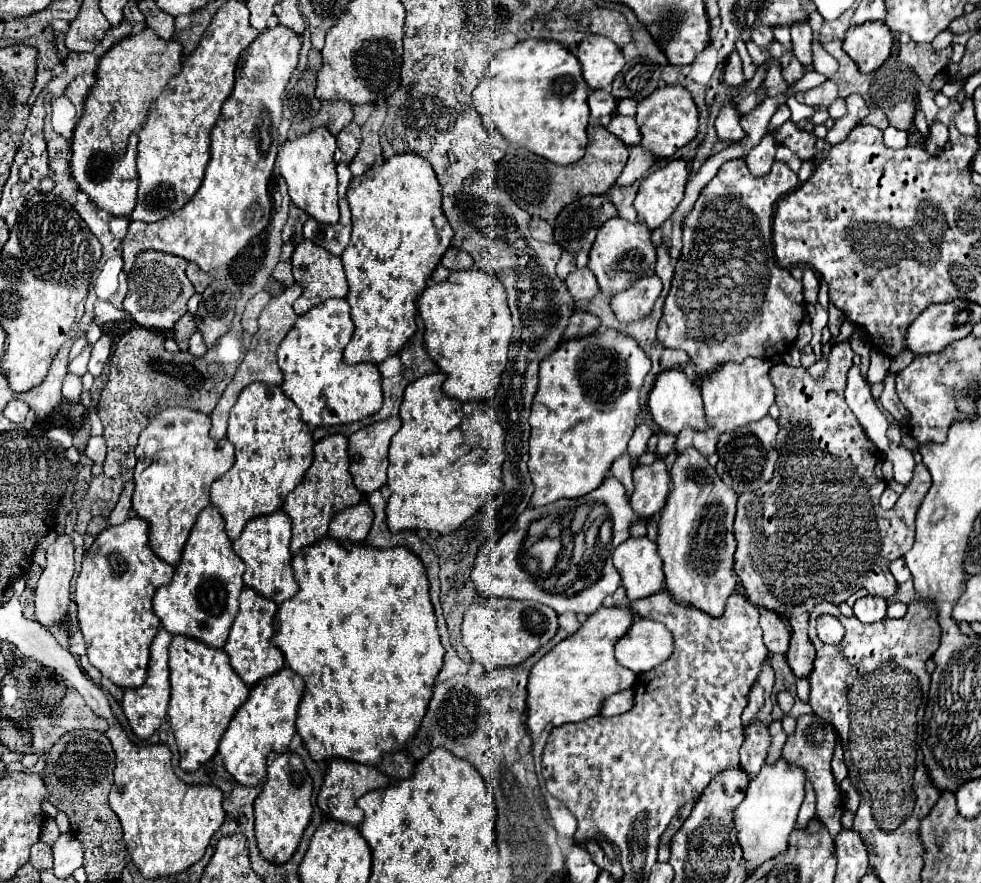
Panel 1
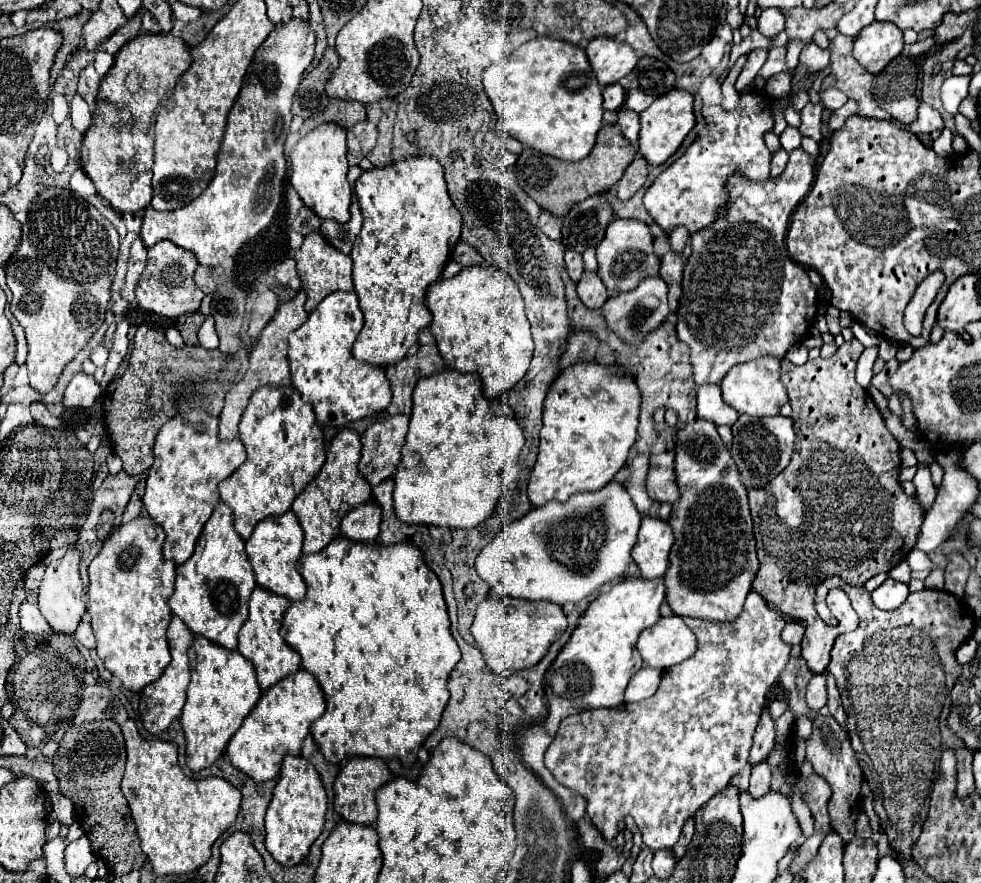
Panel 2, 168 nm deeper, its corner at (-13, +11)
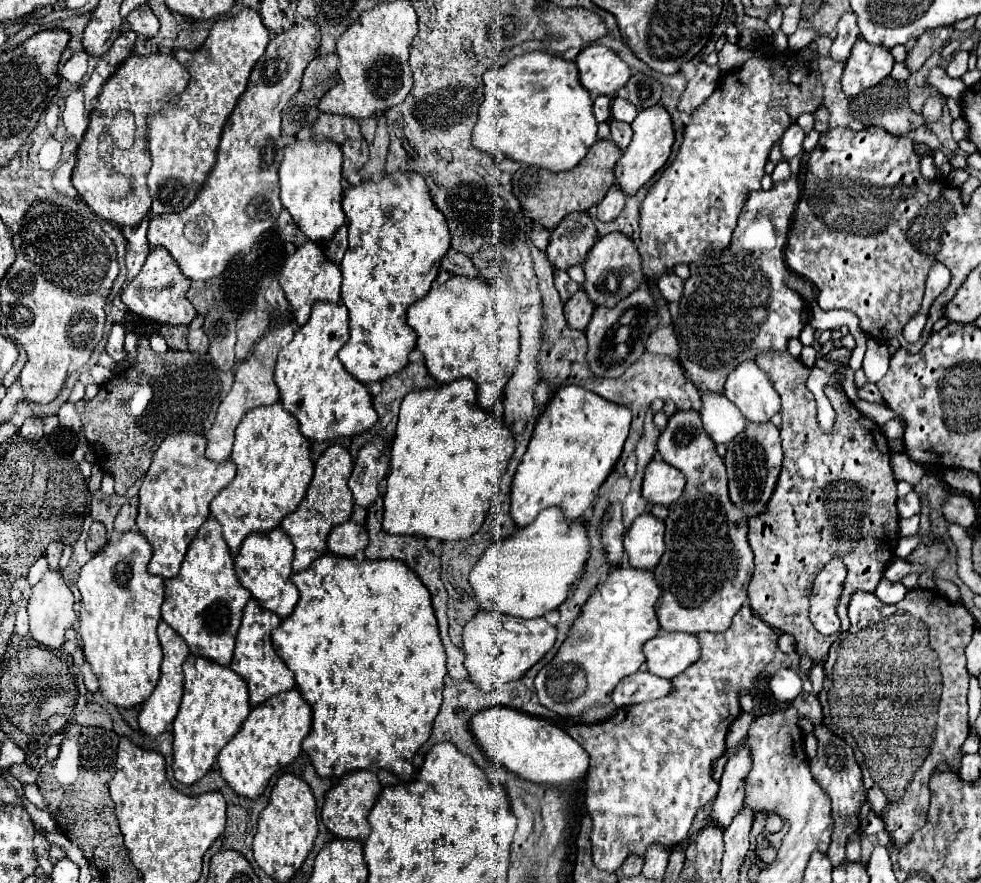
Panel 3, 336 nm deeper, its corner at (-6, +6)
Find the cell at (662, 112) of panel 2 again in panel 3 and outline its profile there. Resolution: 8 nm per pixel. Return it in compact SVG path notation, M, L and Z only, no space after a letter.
M654 105L654 107L642 109L638 113L638 117L632 121L632 129L634 129L634 137L632 137L628 149L624 151L624 155L620 157L620 161L616 165L616 183L628 195L634 195L646 181L650 181L650 177L658 169L664 167L664 163L670 157L672 143L674 143L672 117L670 117L670 113L666 111L664 105Z

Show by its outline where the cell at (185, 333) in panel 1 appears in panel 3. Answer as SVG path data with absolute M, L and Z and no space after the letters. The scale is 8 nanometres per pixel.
M162 325L160 335L166 339L170 349L178 349L178 351L188 349L188 343L186 343L188 327L186 325Z

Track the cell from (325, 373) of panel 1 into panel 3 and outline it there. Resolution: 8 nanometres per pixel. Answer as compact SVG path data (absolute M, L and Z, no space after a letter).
M314 303L308 323L294 333L294 339L278 355L274 379L280 389L280 403L298 417L302 435L312 441L356 435L368 431L378 421L368 385L348 375L340 359L336 359L350 337L348 323L350 317L344 303Z

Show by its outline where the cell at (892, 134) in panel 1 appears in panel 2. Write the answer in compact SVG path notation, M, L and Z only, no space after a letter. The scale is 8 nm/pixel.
M921 104L917 120L913 124L909 124L907 130L913 134L921 134L921 132L935 132L935 130L943 132L943 128L945 128L945 124L943 124L941 114L935 108L931 108L929 104Z

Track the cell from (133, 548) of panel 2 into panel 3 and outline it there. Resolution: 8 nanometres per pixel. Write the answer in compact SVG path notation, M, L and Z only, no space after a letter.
M126 531L118 541L110 541L80 571L80 611L78 633L82 651L98 677L100 691L116 707L136 707L154 691L160 677L163 652L156 637L160 605L164 599L164 579L150 575L146 565L152 547L140 531Z

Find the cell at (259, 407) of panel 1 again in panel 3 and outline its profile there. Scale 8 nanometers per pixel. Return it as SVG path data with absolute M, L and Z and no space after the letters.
M280 403L262 405L244 415L236 429L236 441L230 459L234 461L238 473L234 481L224 487L218 497L214 497L210 503L210 513L222 525L230 553L238 555L242 541L250 533L278 527L284 515L298 507L310 485L314 461L310 457L310 441L300 433L298 419Z

